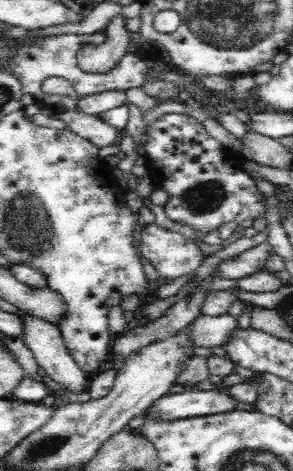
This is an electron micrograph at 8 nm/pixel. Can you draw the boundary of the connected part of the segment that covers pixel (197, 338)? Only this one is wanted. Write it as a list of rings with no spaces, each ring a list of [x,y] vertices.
[[[228,313],[222,316],[200,315],[190,324],[191,341],[196,346],[211,348],[213,346],[224,346],[229,339],[230,333],[237,327],[237,318]]]

